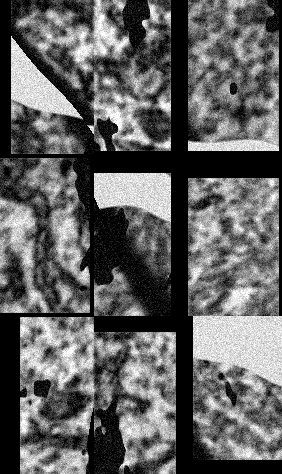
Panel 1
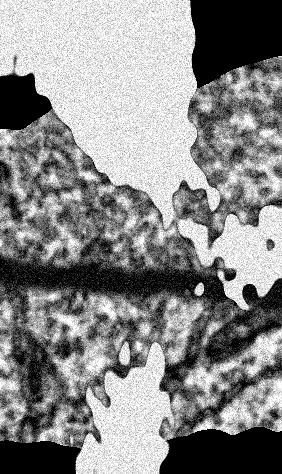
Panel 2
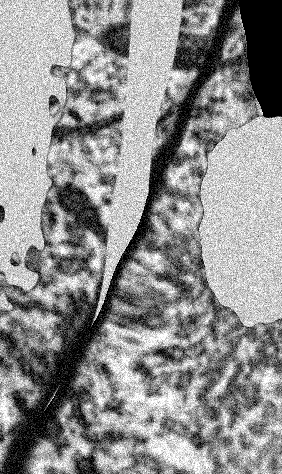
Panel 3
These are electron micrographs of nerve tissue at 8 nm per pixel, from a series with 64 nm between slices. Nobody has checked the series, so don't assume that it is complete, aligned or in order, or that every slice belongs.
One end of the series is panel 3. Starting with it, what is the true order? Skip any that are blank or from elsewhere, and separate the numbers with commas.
3, 2, 1

